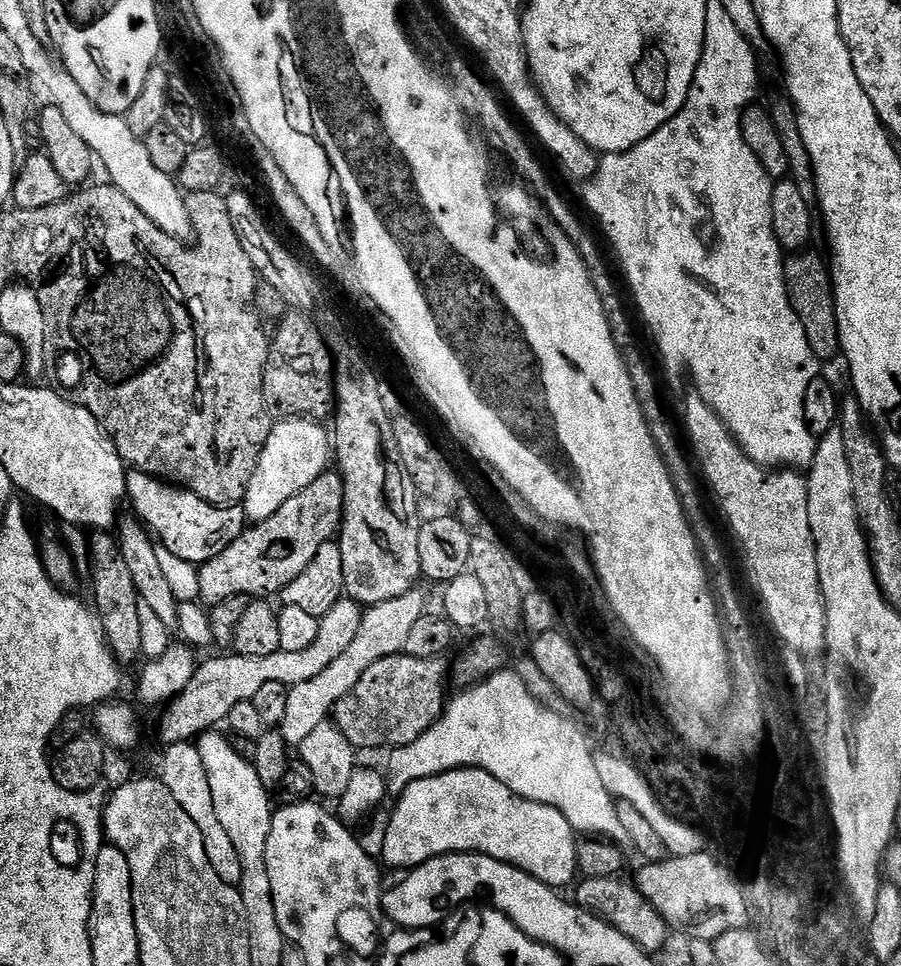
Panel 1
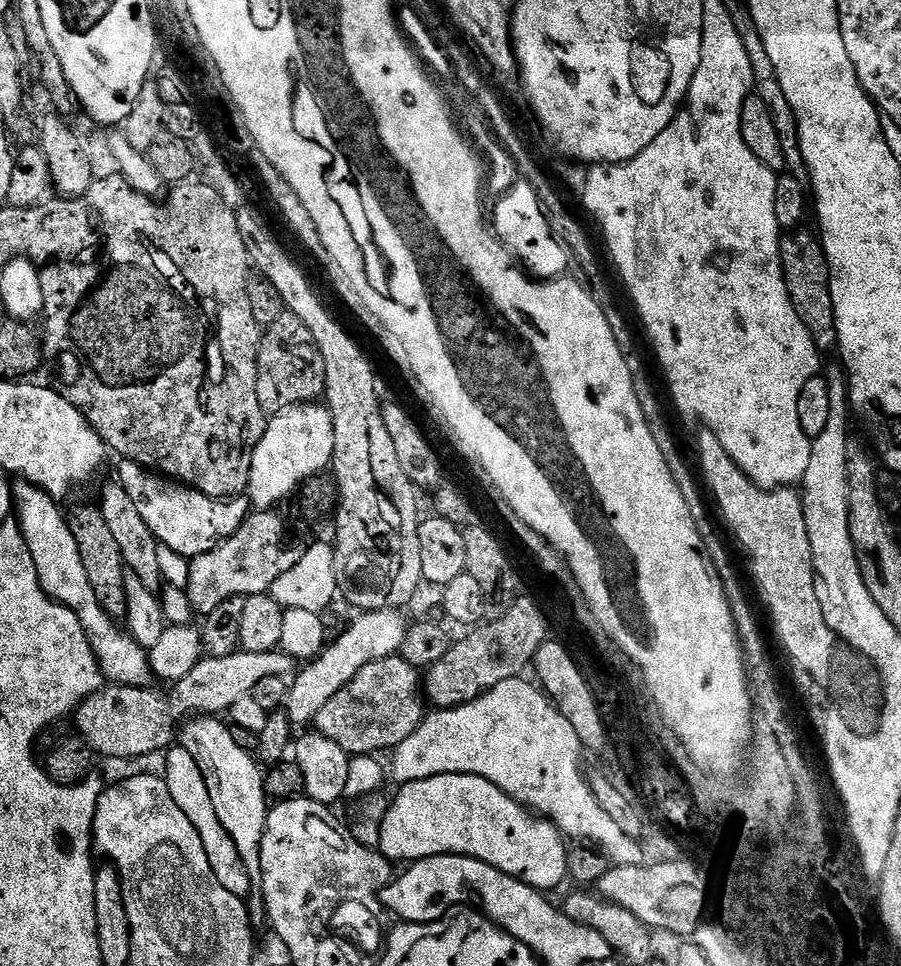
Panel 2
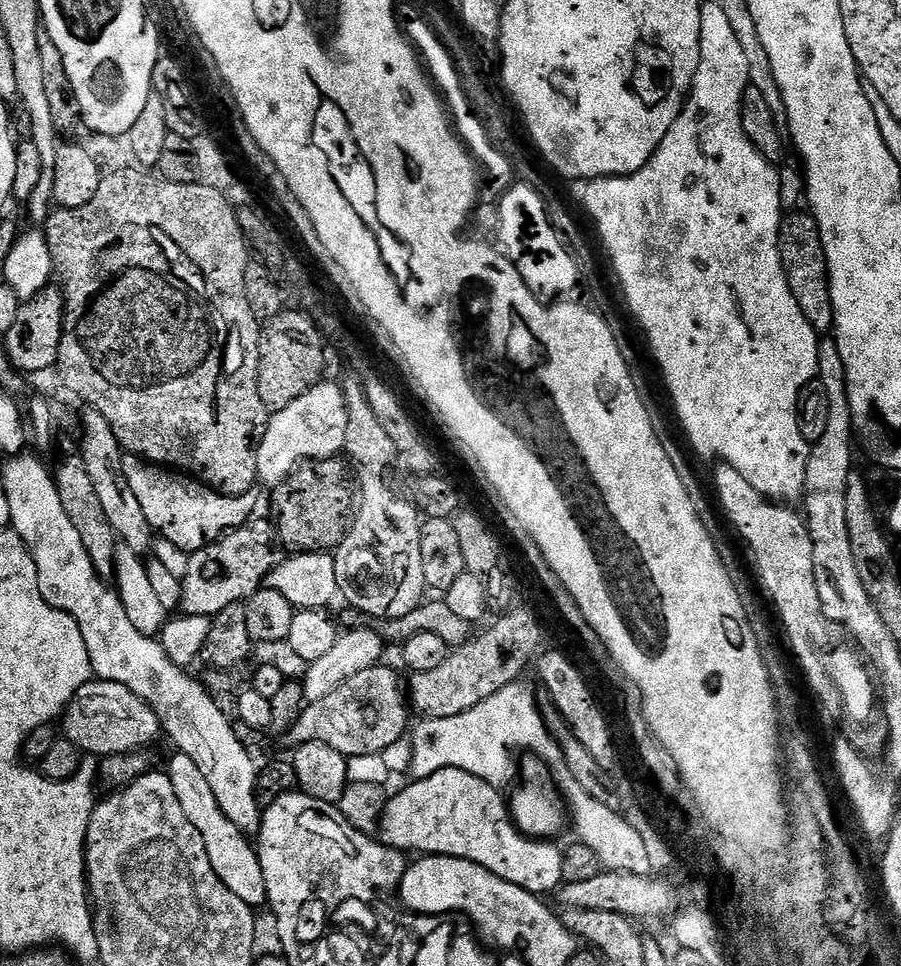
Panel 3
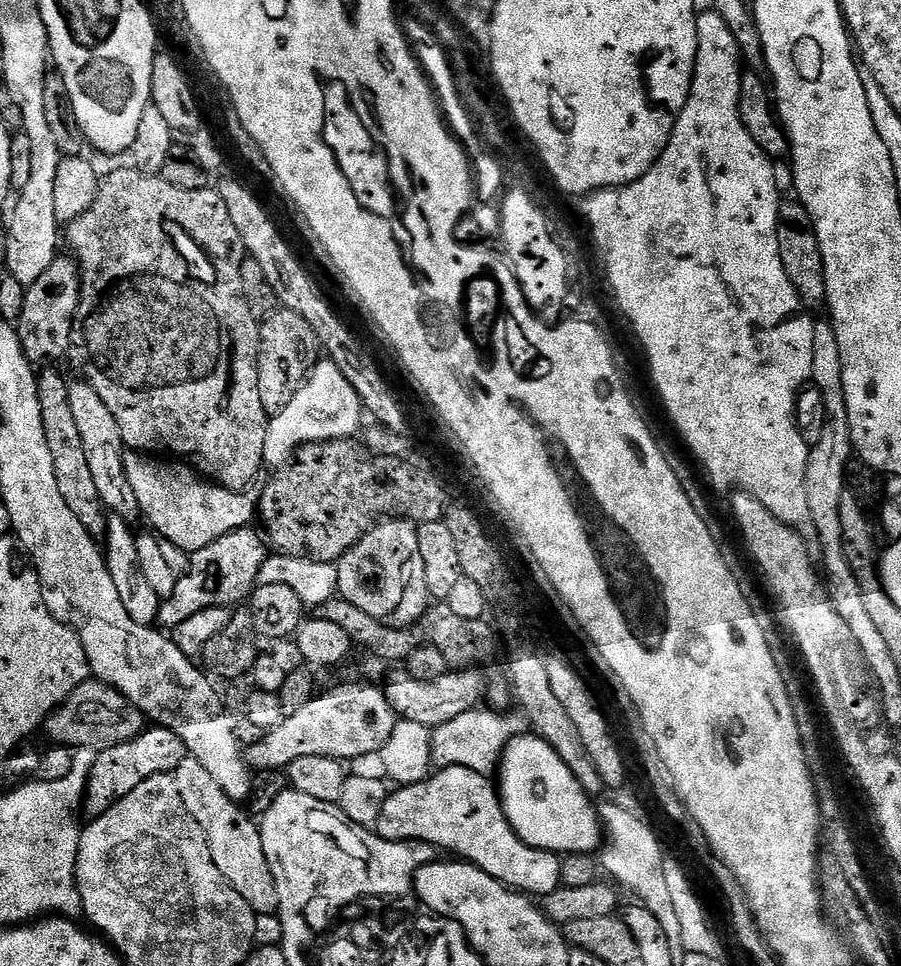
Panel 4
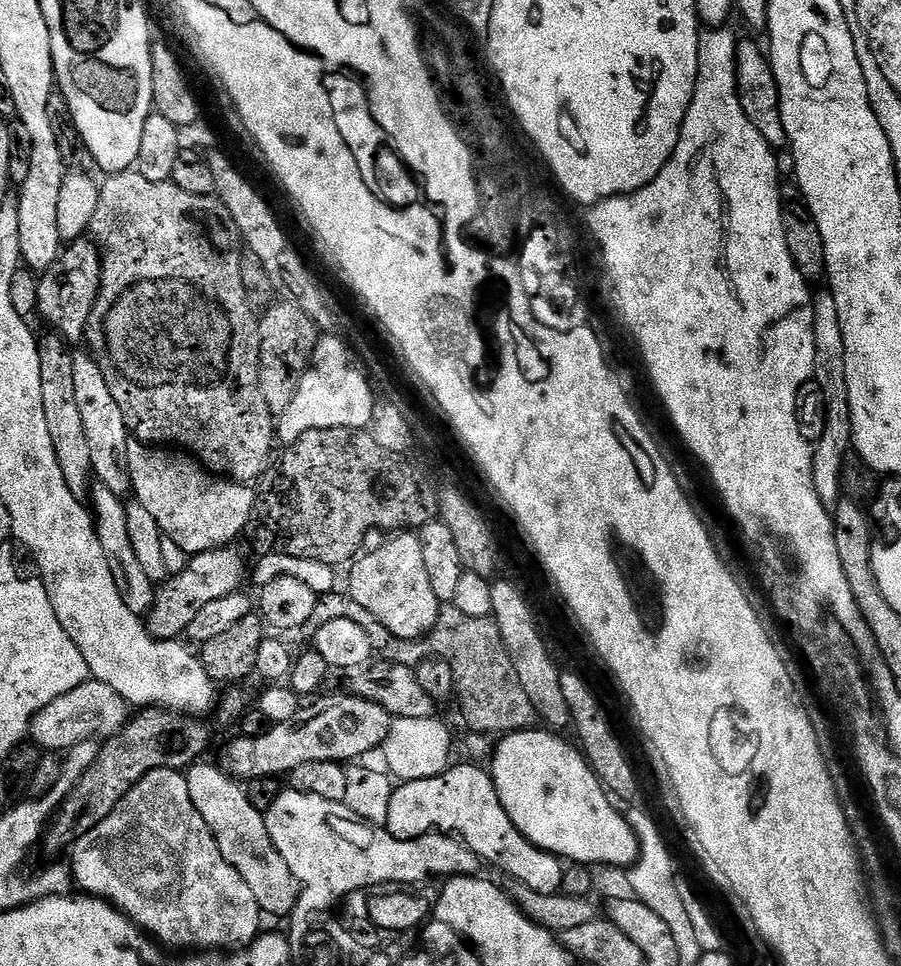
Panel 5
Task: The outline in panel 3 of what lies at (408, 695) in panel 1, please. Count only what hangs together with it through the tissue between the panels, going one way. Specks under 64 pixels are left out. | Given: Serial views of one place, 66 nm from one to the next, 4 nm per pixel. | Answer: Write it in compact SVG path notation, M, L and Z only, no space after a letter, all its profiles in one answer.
M377 666L370 670L362 670L362 674L354 674L354 678L350 678L350 682L346 682L342 686L338 686L338 690L326 694L326 698L308 704L300 713L298 722L292 727L292 731L288 733L287 743L290 742L292 746L299 746L310 742L322 742L326 746L338 750L338 754L352 757L381 755L388 747L405 739L406 733L404 731L407 730L408 732L410 728L410 724L408 726L410 701L402 687L402 676L400 680L399 674L394 669L384 667Z

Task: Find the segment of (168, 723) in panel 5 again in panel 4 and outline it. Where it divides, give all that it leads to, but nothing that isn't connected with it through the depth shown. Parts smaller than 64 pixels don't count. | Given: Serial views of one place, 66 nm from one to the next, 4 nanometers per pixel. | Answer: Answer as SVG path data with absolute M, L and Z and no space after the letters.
M148 726L130 742L122 742L97 751L95 756L96 758L91 761L88 789L84 792L82 805L83 815L88 815L88 818L104 816L106 810L122 802L122 798L126 798L130 790L142 786L146 778L154 778L160 772L175 773L176 768L182 766L182 762L189 754L188 748L182 742L182 738L178 738L178 734L174 734L169 728Z

